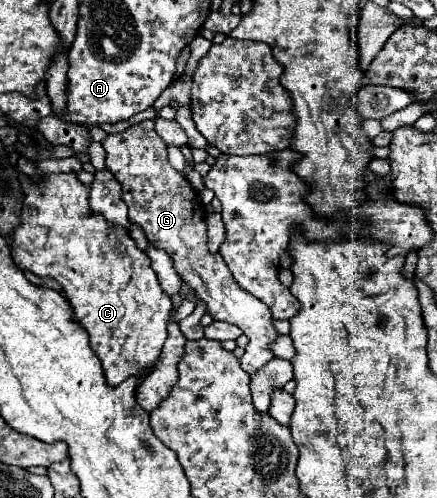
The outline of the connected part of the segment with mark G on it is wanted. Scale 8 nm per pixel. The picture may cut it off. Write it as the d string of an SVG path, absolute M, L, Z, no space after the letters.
M144 120L122 134L108 134L106 140L102 140L102 146L106 150L106 170L110 170L122 186L122 200L128 206L130 222L136 222L142 228L150 244L170 254L176 274L188 284L194 296L204 302L206 314L214 320L226 320L242 328L250 344L246 346L246 358L240 358L240 364L249 374L258 371L274 358L268 350L270 342L278 336L272 328L272 314L264 302L236 284L222 256L208 250L204 220L206 206L202 204L200 194L192 190L186 176L170 166L166 144L156 134L154 122Z

